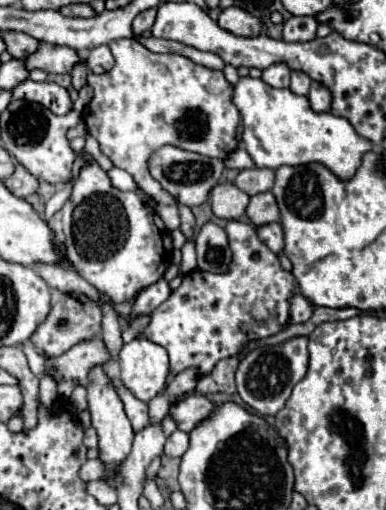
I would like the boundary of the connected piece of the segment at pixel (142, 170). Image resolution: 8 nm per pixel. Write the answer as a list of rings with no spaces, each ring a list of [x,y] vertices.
[[[133,38],[113,40],[109,48],[115,56],[115,66],[107,74],[91,74],[87,78],[87,84],[93,86],[95,92],[91,104],[83,114],[87,132],[97,138],[101,152],[109,156],[113,166],[127,170],[141,186],[141,190],[151,194],[159,204],[179,208],[181,232],[187,238],[185,246],[181,248],[181,272],[189,274],[197,266],[195,240],[191,240],[195,216],[189,206],[179,204],[161,188],[159,182],[151,178],[147,160],[165,144],[225,160],[227,154],[239,146],[237,128],[241,124],[241,116],[231,102],[233,86],[227,82],[221,70],[205,68],[179,54],[149,52]]]

